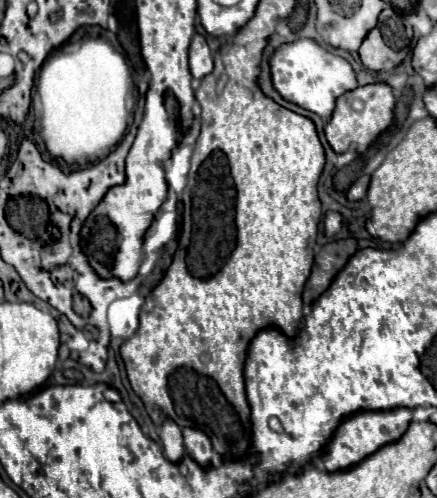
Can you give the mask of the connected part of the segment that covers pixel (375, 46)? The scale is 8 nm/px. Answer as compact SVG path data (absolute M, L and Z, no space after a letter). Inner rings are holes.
M378 28L370 30L366 34L366 38L362 40L360 44L360 60L366 68L370 70L394 70L398 66L398 56L404 54L404 52L398 52L398 50L392 50Z

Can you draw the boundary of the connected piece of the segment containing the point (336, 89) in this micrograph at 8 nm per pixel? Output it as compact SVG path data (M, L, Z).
M308 38L290 42L290 44L282 44L276 50L270 66L272 66L274 88L282 94L282 98L286 98L306 110L316 112L326 122L332 116L336 98L358 86L354 70L344 58L330 54L326 48L322 48L320 44L316 44L314 40L308 40Z

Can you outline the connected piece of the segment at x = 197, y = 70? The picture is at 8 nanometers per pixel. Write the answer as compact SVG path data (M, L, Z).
M194 34L190 44L190 72L194 78L204 78L212 72L212 52L204 34Z

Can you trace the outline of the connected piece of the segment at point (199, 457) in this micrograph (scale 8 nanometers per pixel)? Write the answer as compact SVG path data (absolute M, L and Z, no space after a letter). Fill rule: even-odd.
M182 428L182 434L184 434L186 454L190 454L200 466L216 464L218 454L214 452L212 442L210 442L206 432L202 432L198 428Z

